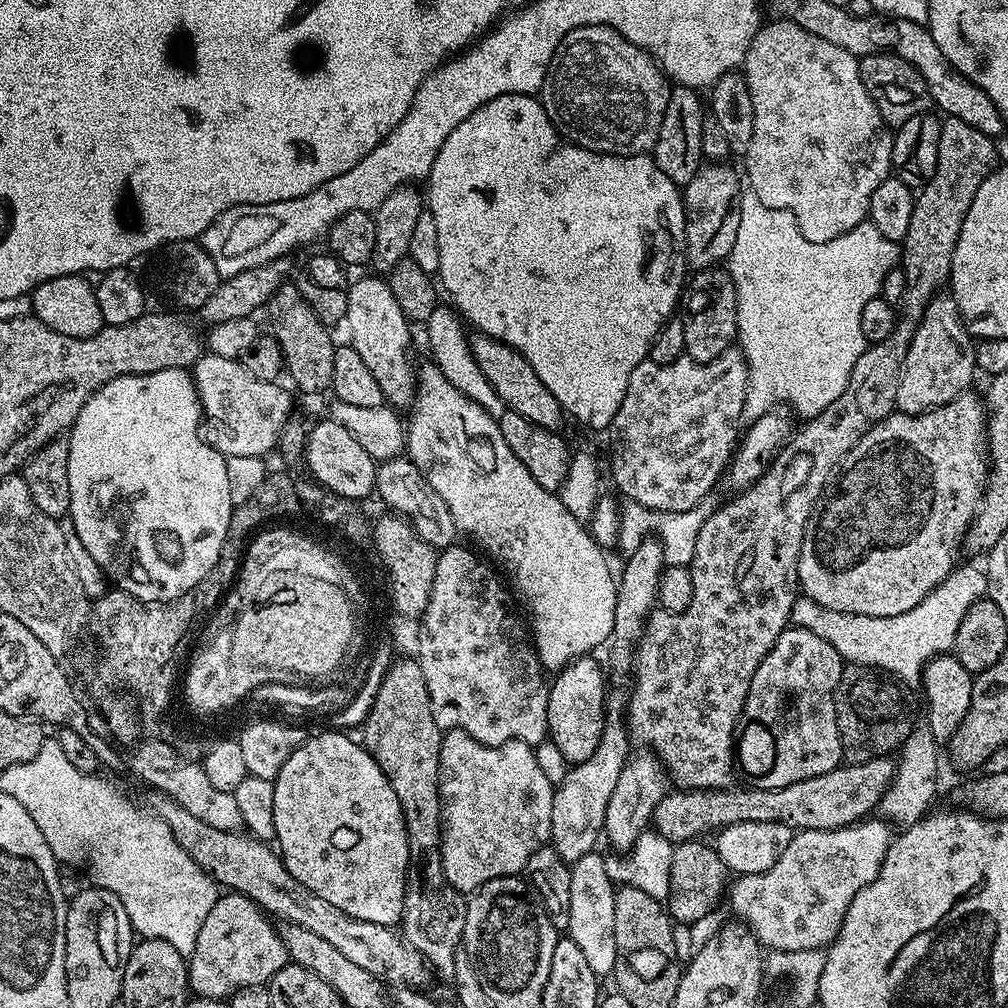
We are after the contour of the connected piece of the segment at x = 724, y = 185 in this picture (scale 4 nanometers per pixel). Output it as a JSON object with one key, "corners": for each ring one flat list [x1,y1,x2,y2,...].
{"corners":[[708,162,696,171,694,178,683,185,684,201,684,258,689,269,712,270,719,262,727,261,732,253,734,238,738,238,740,221,739,199,742,180,728,162]]}

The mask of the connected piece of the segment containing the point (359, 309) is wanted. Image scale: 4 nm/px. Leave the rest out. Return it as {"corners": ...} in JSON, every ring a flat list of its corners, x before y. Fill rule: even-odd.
{"corners":[[367,274,361,280,353,279,348,285,348,305,343,323,348,324,350,346,358,350,362,362,366,362,370,374,378,381,385,401,396,410,404,410,411,405,416,394,417,373,408,357,408,328,410,321,402,314,402,306,394,294,390,294,387,279]]}

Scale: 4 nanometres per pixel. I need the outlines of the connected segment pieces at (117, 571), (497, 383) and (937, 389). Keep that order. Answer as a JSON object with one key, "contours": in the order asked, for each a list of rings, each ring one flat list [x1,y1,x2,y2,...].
{"contours":[[[167,368,167,369,166,369,166,370,158,370,158,371,157,371,157,372,155,372,155,373,154,373,154,374,134,374,134,375,133,375,133,376,119,376,119,377,118,377,118,378,114,378,114,379,113,379,113,380,111,380,111,381,110,381,110,382,106,382,106,386,102,386,102,387,101,387,101,388,99,388,99,390,97,390,97,392,95,392,95,394,94,394,94,395,93,395,93,396,92,396,92,397,91,397,91,398,90,398,90,399,88,399,88,401,87,401,87,402,86,402,86,406,82,406,82,410,81,410,81,411,80,411,80,413,79,413,79,414,78,414,78,418,77,418,77,419,76,419,76,420,75,420,75,422,73,422,73,424,72,424,72,427,71,427,71,429,70,429,70,435,69,435,69,436,68,436,68,437,67,437,67,441,68,441,68,445,69,445,69,446,70,446,70,510,69,510,69,511,68,511,68,516,69,516,69,517,70,517,70,521,71,521,71,520,72,520,72,528,73,528,73,529,72,529,72,528,71,528,71,531,72,531,72,532,73,532,73,533,74,533,74,536,75,536,75,532,74,532,74,531,76,531,76,536,77,536,77,538,78,538,78,539,80,539,80,544,81,544,81,546,82,546,82,547,84,547,84,548,85,548,85,550,86,550,86,551,88,551,88,556,89,556,89,558,90,558,90,559,92,559,92,560,93,560,93,562,94,562,94,563,96,563,96,564,97,564,97,566,98,566,98,567,100,567,100,568,101,568,101,570,102,570,102,571,104,571,104,572,105,572,105,574,106,574,106,575,108,575,108,576,109,576,109,578,110,578,110,579,112,579,112,580,113,580,113,582,114,582,114,583,116,583,116,584,113,584,113,585,115,585,115,587,116,587,116,588,117,588,117,589,119,589,119,591,122,591,122,592,128,592,128,593,130,593,130,595,131,595,131,596,133,596,133,597,134,597,134,598,138,598,138,599,139,599,139,600,140,600,140,601,141,601,141,602,162,602,162,601,163,601,163,600,168,600,168,596,177,596,177,595,178,595,178,593,179,593,179,592,185,592,185,590,186,590,186,589,187,589,187,588,188,588,188,587,190,587,190,586,193,586,193,585,197,585,197,584,198,584,198,582,202,582,202,578,205,578,205,577,206,577,206,574,207,574,207,573,209,573,209,568,212,568,212,560,216,560,216,556,217,556,217,555,218,555,218,553,219,553,219,552,220,552,220,540,224,540,224,528,228,528,228,500,229,500,229,499,230,499,230,482,229,482,229,480,228,480,228,479,227,479,227,478,226,478,226,466,227,466,227,459,226,459,226,458,225,458,225,457,224,457,224,455,222,455,222,453,220,453,220,451,218,451,218,450,217,450,217,448,212,448,212,447,210,447,210,445,209,445,209,444,208,444,208,442,207,442,207,440,205,440,205,439,204,439,204,437,203,437,203,435,202,435,202,413,201,413,201,411,200,411,200,399,199,399,199,398,198,398,198,394,197,394,197,393,196,393,196,384,195,384,195,383,194,383,194,382,193,382,193,380,192,380,192,374,191,374,191,371,188,371,188,370,185,370,185,369,183,369,183,368]],[[476,332,469,339,468,345,474,362,478,364,478,370,482,370,486,382,490,382,494,394,498,394,501,405,507,411,522,414,522,418,530,418,530,422,551,432,560,432,563,429,564,420,566,421,564,407,558,402,558,398,554,398,554,394,550,394,550,390,546,390,546,382,542,382,542,378,534,374,534,366,526,362,521,352,484,332]],[[937,294,926,306,922,322,918,330,914,330,914,338,910,342,910,350,906,354,906,362,902,366,902,374,898,382,898,398,896,411,907,416,917,416,923,412,933,412,951,400,957,400,962,393,973,387,972,375,977,375,976,344,960,319,960,311,951,295]]]}

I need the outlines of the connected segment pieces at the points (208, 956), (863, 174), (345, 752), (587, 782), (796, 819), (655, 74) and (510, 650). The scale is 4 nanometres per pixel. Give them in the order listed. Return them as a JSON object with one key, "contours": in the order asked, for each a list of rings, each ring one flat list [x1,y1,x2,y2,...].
{"contours":[[[229,891,222,894,214,902,214,910,206,914,206,922,198,934,198,942,194,942,194,950,188,961,188,986,199,999,224,1000,231,998,235,992,245,988,259,988,267,985,278,970,289,963,288,951,282,942,277,925,269,919,263,908,258,907,249,896]],[[783,18,771,22,754,34,742,65,750,102,754,102,754,142,746,153,746,184,766,206,789,212,810,242,830,242,868,220,870,198,892,172,893,133,862,86,858,57,794,22]],[[329,730,317,736,309,735,286,758,278,770,274,786,275,847,286,870,306,890,330,902,342,914,362,922,378,922,391,928,399,925,404,913,404,895,408,881,408,835,404,811,400,809,392,783,382,774,378,762,366,751,363,743,344,736,343,731]],[[609,699,606,704,604,729,598,742,598,750,586,758,586,762,573,764,560,784,555,785,552,794,552,813,550,814,550,846,563,860,573,862,582,858,597,847,596,839,601,839,606,818,606,806,614,786,624,769,624,762,630,755,630,737,622,715,622,704]],[[891,755,870,758,870,762,861,764,841,763,839,768,830,770,826,774,818,774,818,778,806,778,806,782,794,782,794,786,781,788,689,788,669,791,652,812,651,823,660,836,667,838,673,844,703,837,703,832,709,834,717,830,737,824,738,822,778,822,787,828,805,832,806,830,834,830,847,828,875,813,880,807,880,799,896,777,897,761]],[[587,24,570,30,562,38,548,64,538,96,550,122,567,143,611,156,639,156,651,153,656,147,669,91,668,77,649,52,634,46,634,42,622,38,607,24]],[[453,542,437,555,430,602,419,621,420,637,416,640,415,655,420,661,422,678,426,678,434,722,438,722,441,730,460,728,470,734,470,738,495,748,511,740,533,746,541,744,548,736,546,670,540,665,525,621,520,621,508,605,510,592,501,573,483,555,468,548]]]}

